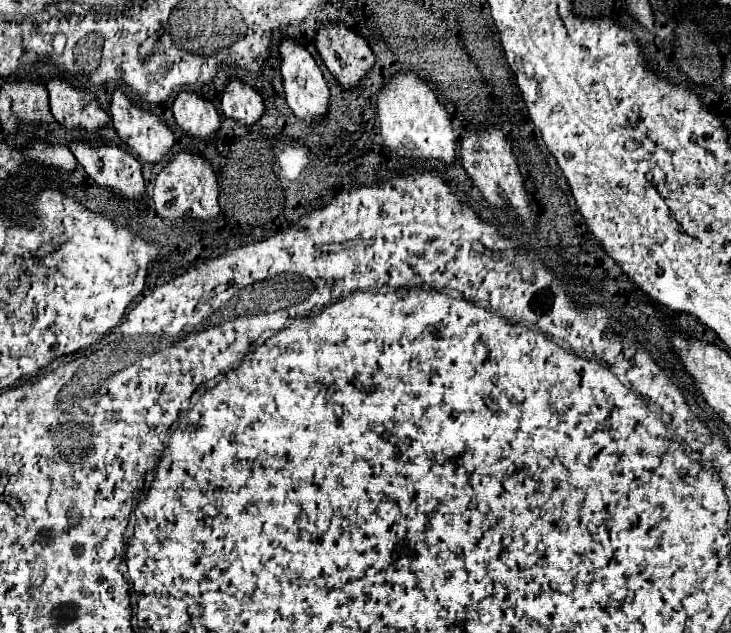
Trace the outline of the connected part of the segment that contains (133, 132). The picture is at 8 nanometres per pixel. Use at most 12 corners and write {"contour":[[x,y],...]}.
{"contour":[[113,93],[111,119],[121,141],[147,163],[173,147],[165,119]]}

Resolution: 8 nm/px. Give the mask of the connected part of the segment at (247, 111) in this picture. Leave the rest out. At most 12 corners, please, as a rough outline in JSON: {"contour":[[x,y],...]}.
{"contour":[[229,77],[221,97],[227,117],[253,125],[265,111],[259,91]]}

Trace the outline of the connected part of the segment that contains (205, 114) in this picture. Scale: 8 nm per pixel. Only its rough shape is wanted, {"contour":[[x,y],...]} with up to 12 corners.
{"contour":[[181,91],[171,109],[181,131],[207,141],[221,127],[209,99]]}

